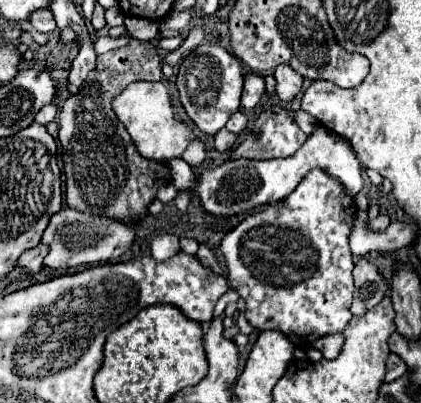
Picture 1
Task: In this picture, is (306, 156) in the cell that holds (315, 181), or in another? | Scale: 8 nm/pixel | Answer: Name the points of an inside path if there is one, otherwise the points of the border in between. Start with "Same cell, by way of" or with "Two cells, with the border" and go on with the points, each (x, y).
Two cells, with the border (252, 210), (286, 200), (303, 180), (303, 177), (316, 168), (322, 169), (335, 177), (335, 179), (338, 179), (341, 185), (355, 198)

